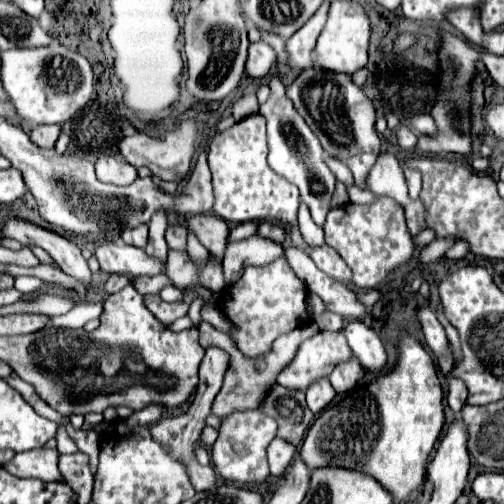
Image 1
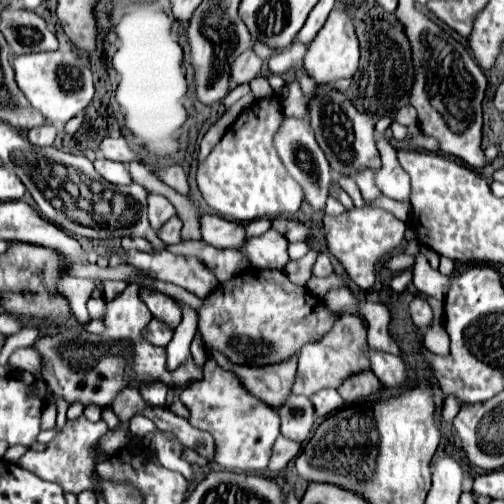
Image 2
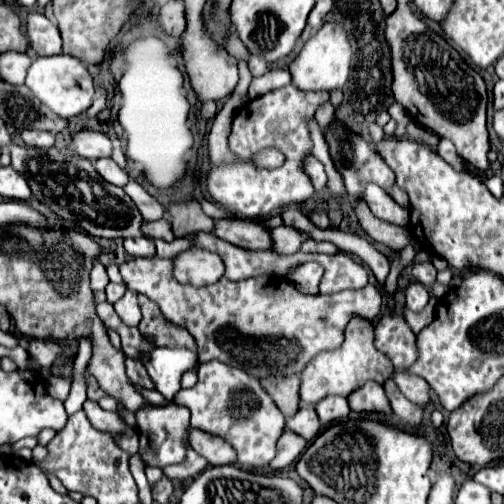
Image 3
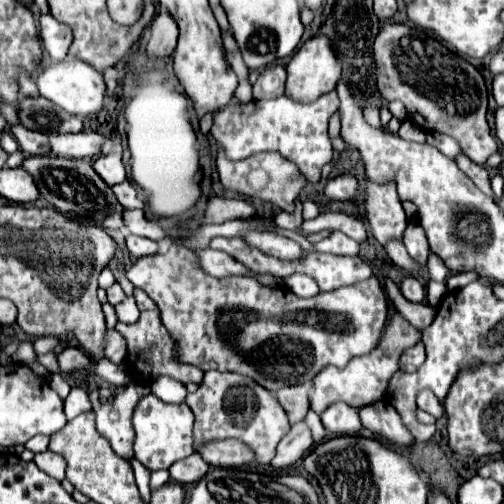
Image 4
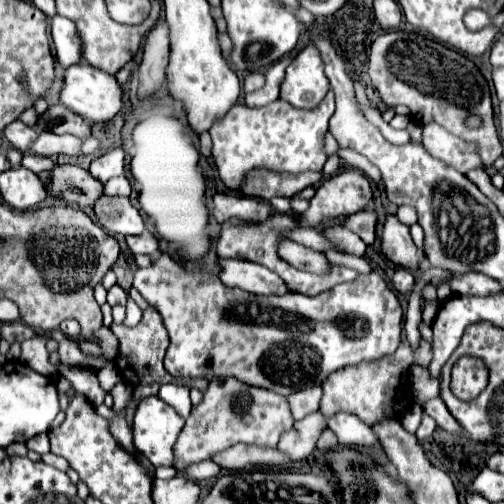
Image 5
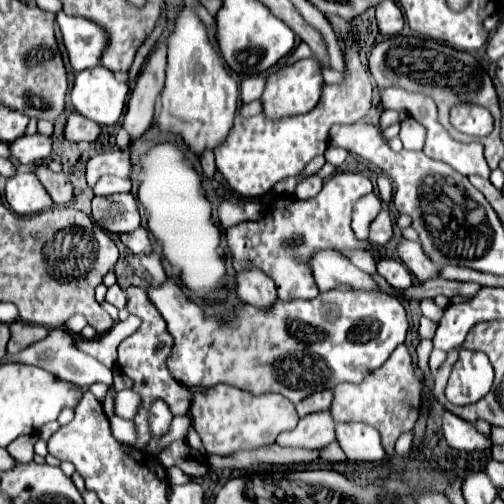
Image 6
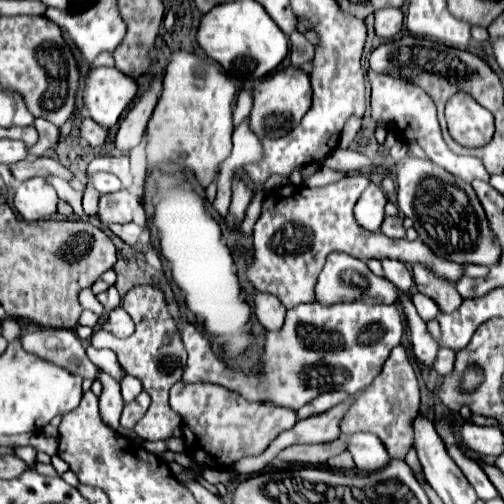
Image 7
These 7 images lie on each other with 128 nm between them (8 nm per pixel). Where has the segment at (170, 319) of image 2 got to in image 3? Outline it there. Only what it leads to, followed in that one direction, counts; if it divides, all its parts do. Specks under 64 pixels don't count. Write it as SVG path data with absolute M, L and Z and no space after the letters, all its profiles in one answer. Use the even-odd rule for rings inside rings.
M138 294L138 302L142 308L142 322L138 324L138 328L142 334L156 338L156 346L184 344L184 346L190 346L192 350L196 350L196 344L194 344L190 332L182 326L168 322L156 302L148 300L144 294Z

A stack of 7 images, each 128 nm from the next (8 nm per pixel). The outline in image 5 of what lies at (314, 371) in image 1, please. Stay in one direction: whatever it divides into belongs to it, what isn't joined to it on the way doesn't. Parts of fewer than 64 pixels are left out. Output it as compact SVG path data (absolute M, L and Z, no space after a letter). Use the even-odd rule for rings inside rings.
M404 338L392 356L384 356L374 362L360 362L356 366L348 366L332 372L322 382L320 412L326 418L336 412L352 412L360 416L366 424L374 424L382 418L400 418L400 412L396 412L400 406L392 406L392 404L396 404L396 400L402 398L404 388L408 386L408 368L414 360L418 360L418 354L416 350L412 354L412 346Z

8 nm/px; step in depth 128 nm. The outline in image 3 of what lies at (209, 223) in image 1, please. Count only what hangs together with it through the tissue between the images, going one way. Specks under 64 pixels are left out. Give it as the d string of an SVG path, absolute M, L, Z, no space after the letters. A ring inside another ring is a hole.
M220 218L214 222L214 234L246 250L268 250L268 228L254 220Z

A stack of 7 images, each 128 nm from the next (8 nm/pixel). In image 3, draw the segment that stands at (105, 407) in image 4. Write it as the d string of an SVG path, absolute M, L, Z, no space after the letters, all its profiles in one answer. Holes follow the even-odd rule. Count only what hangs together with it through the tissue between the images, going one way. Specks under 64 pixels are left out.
M86 400L84 402L84 412L86 412L86 416L88 416L88 420L92 422L94 428L106 430L112 436L116 436L118 442L124 442L124 450L130 456L138 452L138 432L132 430L126 422L122 422L118 414L102 410L98 406L98 402L92 402L92 400Z

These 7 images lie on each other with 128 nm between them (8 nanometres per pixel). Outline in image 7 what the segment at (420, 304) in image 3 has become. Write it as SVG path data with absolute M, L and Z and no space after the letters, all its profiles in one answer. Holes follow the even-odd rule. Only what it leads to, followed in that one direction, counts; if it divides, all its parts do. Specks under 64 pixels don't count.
M384 258L382 260L382 270L384 270L384 276L394 284L398 286L402 292L408 292L412 288L412 272L408 270L408 266L400 260L390 260L390 258Z

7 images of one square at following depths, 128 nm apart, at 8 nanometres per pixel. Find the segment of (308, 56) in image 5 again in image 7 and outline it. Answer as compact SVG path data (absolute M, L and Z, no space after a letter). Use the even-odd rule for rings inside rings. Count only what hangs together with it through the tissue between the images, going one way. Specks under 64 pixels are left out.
M288 66L276 74L266 76L256 88L254 88L254 106L250 112L250 128L258 136L284 136L288 134L302 116L312 106L312 82L310 76L294 66Z

